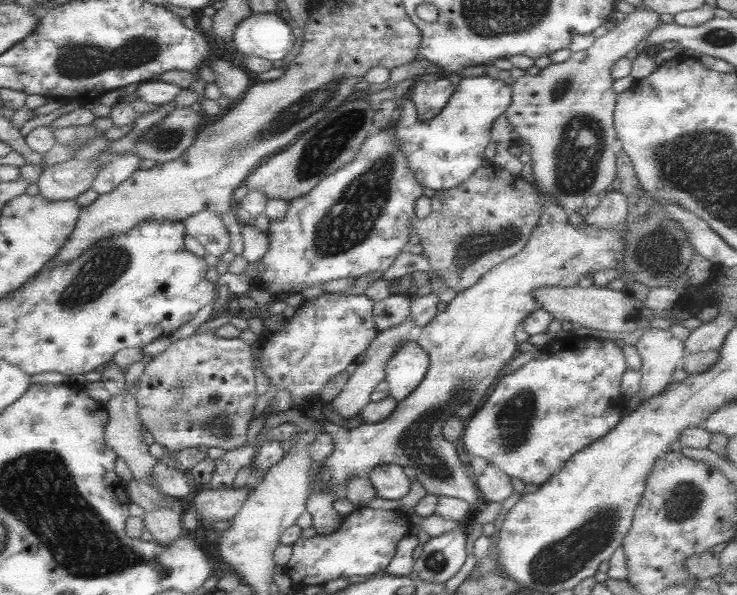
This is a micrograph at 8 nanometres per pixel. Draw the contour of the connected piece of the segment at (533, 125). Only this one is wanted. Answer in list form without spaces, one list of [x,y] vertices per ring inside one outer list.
[[[640,6],[622,22],[615,22],[613,30],[606,31],[600,38],[595,38],[592,46],[586,50],[573,52],[568,60],[560,64],[552,63],[536,76],[526,74],[518,77],[511,84],[512,100],[504,115],[507,116],[509,125],[517,136],[508,140],[513,144],[530,145],[536,194],[542,200],[546,197],[554,199],[568,215],[576,211],[584,212],[584,200],[588,196],[612,190],[611,186],[617,175],[617,159],[621,144],[613,125],[617,94],[613,91],[615,80],[611,75],[611,68],[617,60],[625,57],[630,50],[634,50],[638,42],[644,40],[660,23],[656,12]]]

